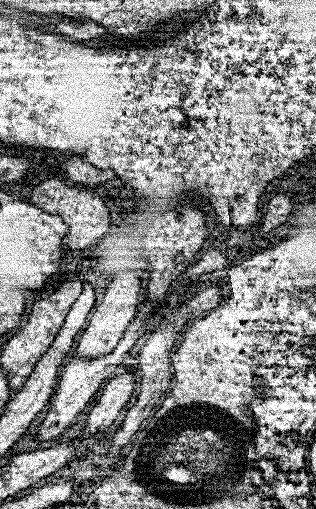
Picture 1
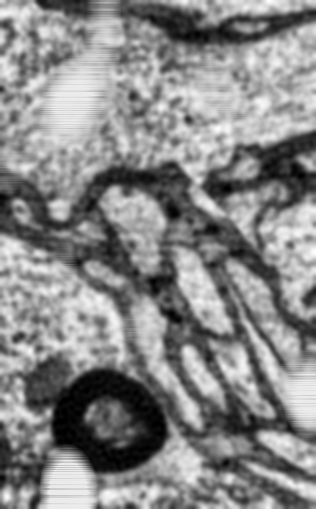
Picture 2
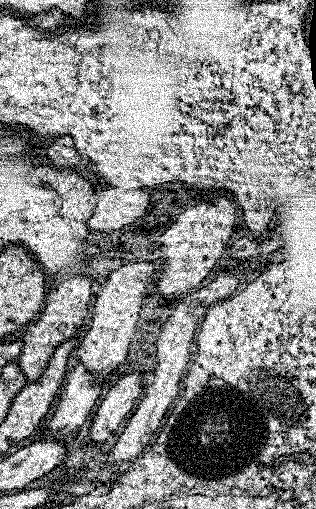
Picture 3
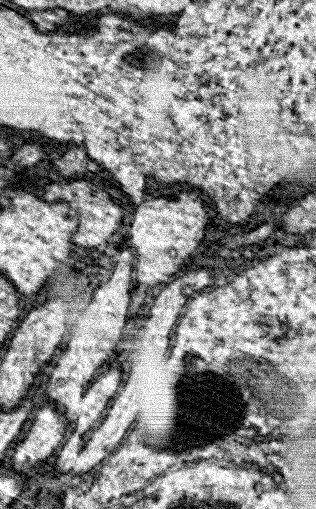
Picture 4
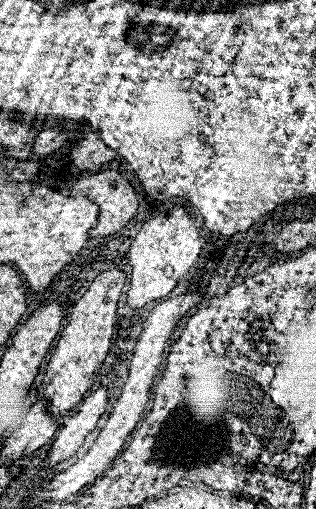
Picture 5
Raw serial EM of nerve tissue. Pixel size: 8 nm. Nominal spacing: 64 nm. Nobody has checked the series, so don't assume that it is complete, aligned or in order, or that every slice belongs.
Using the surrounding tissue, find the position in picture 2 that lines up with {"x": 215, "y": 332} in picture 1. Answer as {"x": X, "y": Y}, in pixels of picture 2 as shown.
{"x": 83, "y": 296}

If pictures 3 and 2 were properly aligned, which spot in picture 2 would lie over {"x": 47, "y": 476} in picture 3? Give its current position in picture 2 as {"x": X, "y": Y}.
{"x": 291, "y": 469}

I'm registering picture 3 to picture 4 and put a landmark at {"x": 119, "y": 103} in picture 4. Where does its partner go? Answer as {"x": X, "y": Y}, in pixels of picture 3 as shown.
{"x": 102, "y": 91}

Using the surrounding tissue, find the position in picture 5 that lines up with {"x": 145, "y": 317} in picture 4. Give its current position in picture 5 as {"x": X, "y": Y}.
{"x": 135, "y": 331}

